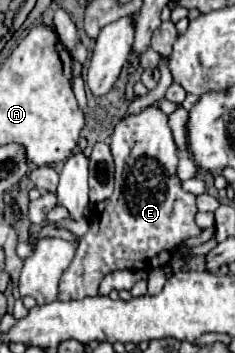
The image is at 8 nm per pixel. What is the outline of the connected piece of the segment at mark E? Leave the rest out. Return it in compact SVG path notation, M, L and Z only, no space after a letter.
M150 105L138 115L124 117L118 127L114 129L112 143L110 143L114 163L116 163L116 187L114 193L92 207L90 215L90 229L80 239L76 255L70 263L70 267L64 271L60 279L60 293L58 301L72 301L72 299L84 299L98 295L100 281L110 273L118 269L140 269L148 271L156 267L168 265L174 251L190 237L198 237L202 229L194 223L196 215L196 197L192 193L186 193L180 187L180 179L176 177L176 145L172 131L168 127L168 117L156 107Z

